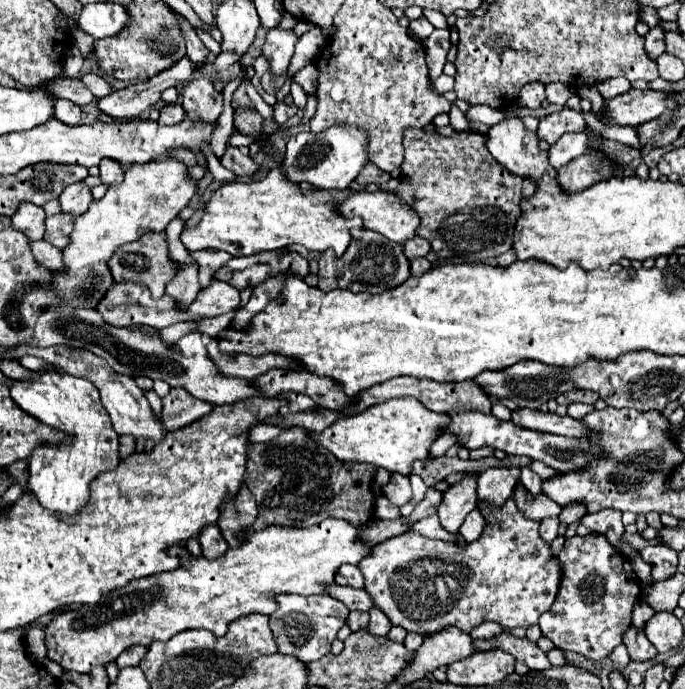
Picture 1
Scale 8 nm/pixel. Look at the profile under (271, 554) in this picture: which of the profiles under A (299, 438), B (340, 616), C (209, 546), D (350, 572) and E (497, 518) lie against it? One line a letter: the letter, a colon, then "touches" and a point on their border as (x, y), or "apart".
A: touches (311, 525)
B: touches (292, 593)
C: touches (215, 557)
D: touches (340, 565)
E: touches (365, 555)

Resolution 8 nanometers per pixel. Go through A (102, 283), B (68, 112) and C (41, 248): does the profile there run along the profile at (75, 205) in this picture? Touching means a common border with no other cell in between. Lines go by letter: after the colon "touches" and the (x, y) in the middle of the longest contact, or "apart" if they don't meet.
A: touches (86, 210)
B: apart
C: apart

